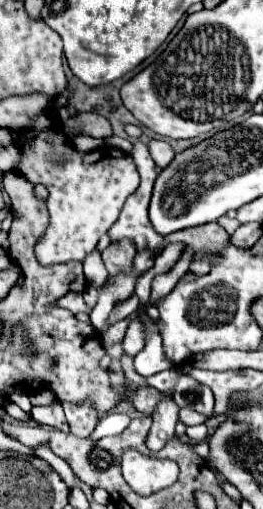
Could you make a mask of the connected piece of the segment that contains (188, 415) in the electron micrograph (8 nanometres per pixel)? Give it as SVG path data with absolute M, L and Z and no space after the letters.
M185 407L185 409L181 409L179 419L181 419L187 427L189 427L189 425L199 425L199 423L205 423L209 417L207 417L207 415L201 415L201 413L197 413L197 411L189 409L189 407Z

